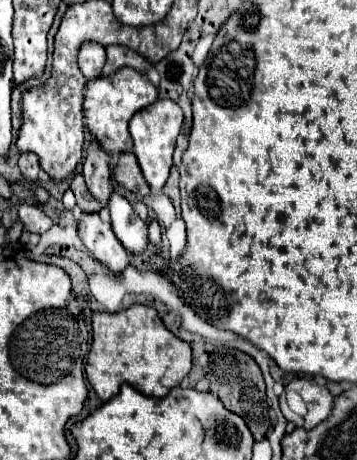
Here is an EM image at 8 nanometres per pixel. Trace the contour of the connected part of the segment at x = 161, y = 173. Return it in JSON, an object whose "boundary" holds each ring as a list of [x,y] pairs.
{"boundary":[[[159,99],[153,105],[135,113],[129,121],[129,133],[133,137],[133,153],[139,161],[139,167],[153,191],[161,191],[169,177],[169,169],[173,163],[175,139],[183,127],[183,111],[173,99]]]}

